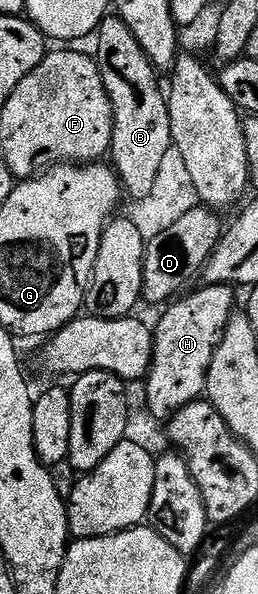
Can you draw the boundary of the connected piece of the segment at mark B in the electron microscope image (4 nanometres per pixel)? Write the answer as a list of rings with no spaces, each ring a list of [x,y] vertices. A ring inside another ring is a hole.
[[[107,16],[97,27],[95,35],[97,41],[97,54],[95,61],[99,68],[99,76],[103,76],[103,88],[107,88],[107,96],[111,100],[113,109],[113,144],[111,147],[112,169],[117,175],[118,182],[121,183],[122,191],[129,194],[133,200],[145,198],[151,188],[154,187],[155,178],[162,166],[163,156],[167,155],[167,150],[174,147],[171,136],[171,116],[169,115],[169,103],[166,91],[157,83],[159,72],[151,64],[147,52],[139,48],[139,40],[131,36],[131,28],[123,24],[123,20],[116,16]]]

